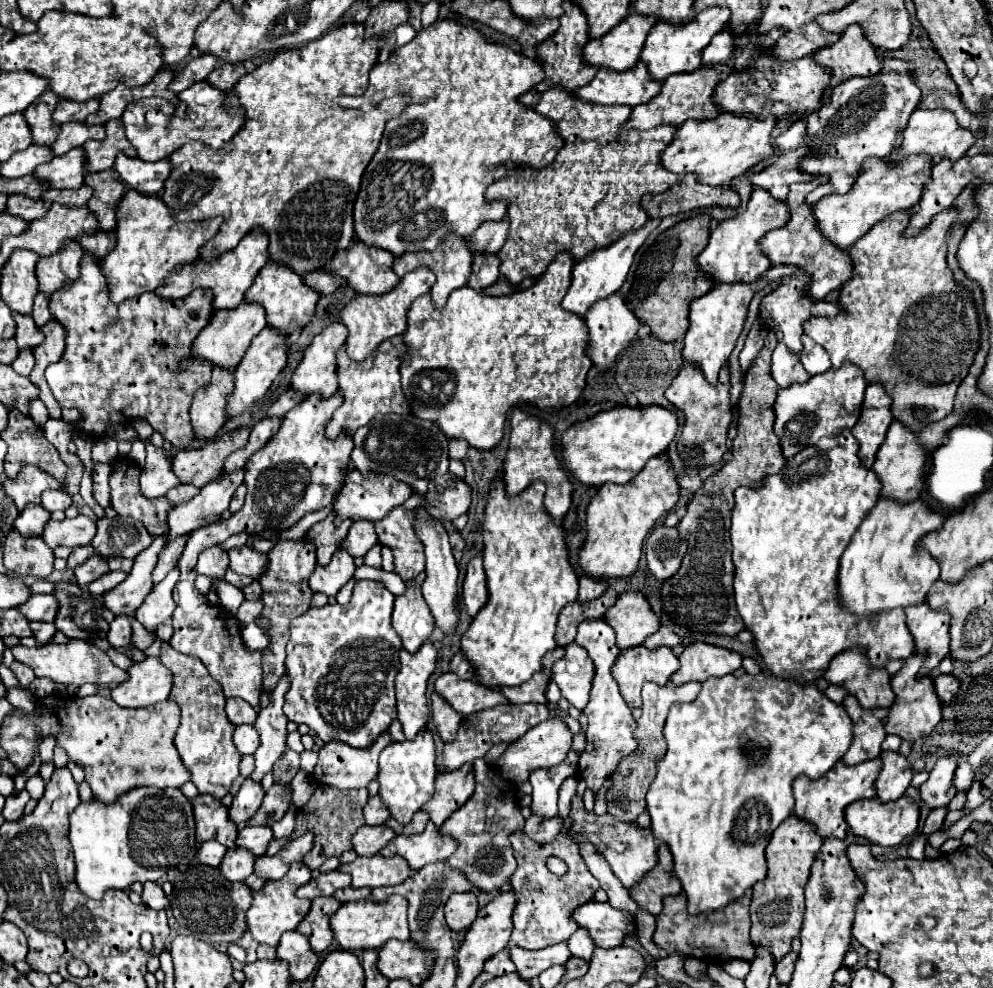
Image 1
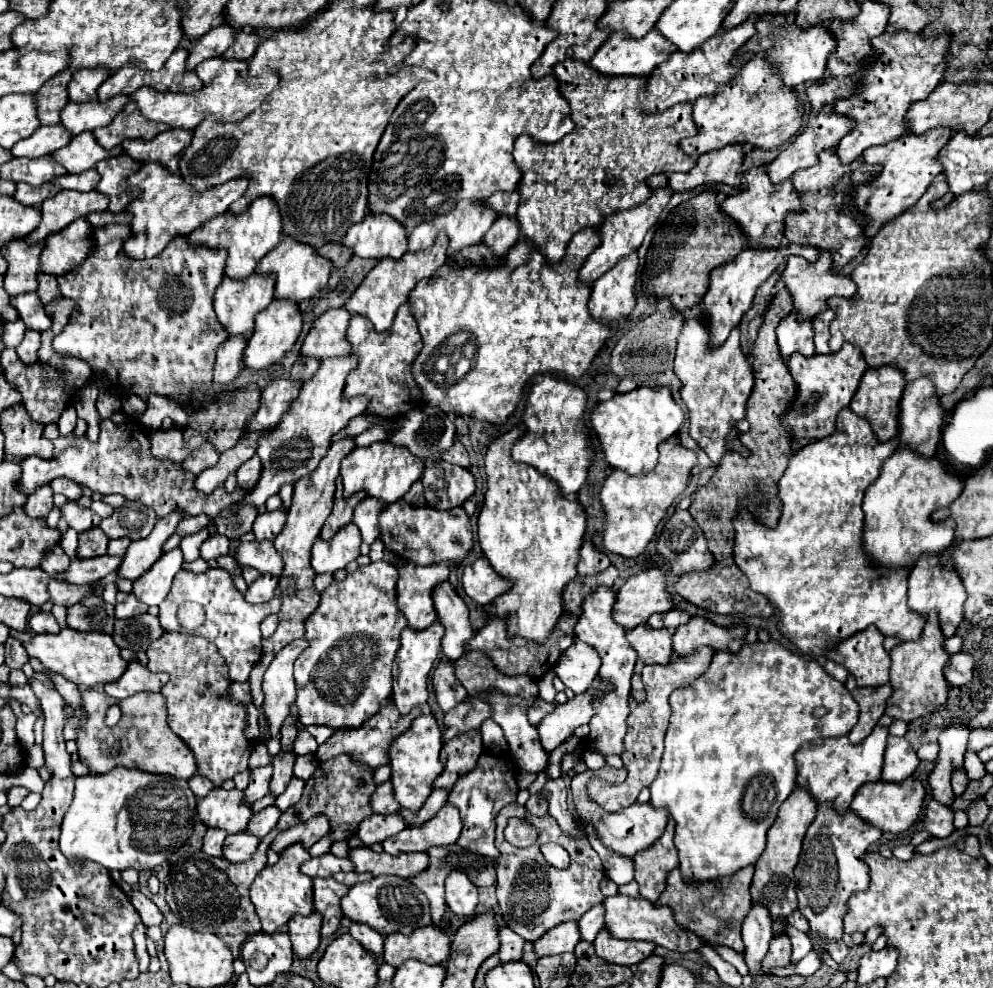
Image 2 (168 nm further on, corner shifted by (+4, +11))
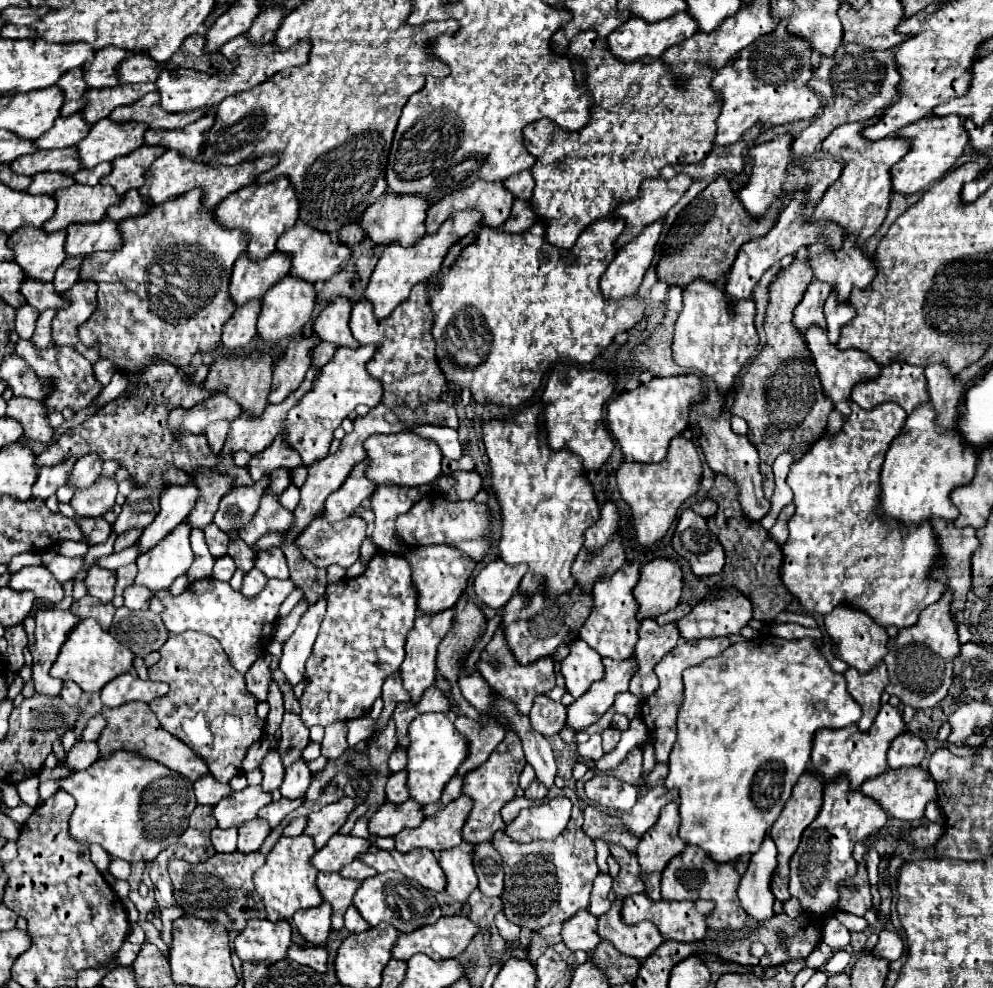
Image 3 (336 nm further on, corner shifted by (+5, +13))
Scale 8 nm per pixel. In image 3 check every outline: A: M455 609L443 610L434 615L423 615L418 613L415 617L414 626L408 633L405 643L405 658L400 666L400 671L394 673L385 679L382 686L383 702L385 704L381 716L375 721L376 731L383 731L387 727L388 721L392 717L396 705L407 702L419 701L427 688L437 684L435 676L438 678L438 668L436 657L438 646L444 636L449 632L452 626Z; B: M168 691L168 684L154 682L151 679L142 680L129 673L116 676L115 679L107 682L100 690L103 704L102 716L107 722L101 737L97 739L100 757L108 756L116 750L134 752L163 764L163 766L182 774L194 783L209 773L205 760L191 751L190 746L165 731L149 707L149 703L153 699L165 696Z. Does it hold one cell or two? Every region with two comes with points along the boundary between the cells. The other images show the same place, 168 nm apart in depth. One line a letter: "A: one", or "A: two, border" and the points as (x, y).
A: two, border (400, 671), (399, 675), (402, 686), (410, 700)
B: two, border (148, 703), (135, 700), (123, 703), (117, 707), (103, 707)

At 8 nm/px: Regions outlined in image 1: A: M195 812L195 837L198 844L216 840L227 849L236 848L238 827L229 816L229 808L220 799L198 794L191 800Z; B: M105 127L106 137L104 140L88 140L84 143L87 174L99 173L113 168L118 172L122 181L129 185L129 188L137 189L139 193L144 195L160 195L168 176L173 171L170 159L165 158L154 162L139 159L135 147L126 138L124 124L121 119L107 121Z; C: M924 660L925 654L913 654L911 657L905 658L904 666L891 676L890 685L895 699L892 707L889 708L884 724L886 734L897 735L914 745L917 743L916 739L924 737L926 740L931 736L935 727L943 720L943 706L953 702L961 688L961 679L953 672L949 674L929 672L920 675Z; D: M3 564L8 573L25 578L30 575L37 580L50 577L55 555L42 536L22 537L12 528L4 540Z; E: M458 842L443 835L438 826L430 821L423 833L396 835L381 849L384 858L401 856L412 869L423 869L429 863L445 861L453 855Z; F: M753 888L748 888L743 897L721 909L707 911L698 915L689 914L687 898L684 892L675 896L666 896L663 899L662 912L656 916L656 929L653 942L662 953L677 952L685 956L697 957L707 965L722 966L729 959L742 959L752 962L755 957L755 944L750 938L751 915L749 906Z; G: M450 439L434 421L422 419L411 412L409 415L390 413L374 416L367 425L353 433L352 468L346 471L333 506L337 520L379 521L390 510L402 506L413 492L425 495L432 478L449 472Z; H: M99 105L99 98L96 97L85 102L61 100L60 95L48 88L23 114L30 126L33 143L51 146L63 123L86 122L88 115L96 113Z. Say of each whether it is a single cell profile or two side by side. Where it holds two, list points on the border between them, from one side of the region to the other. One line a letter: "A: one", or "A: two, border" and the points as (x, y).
A: one
B: two, border (136, 157), (120, 153), (116, 157), (112, 165), (113, 167)
C: two, border (934, 673), (932, 680), (935, 692), (944, 704)
D: one
E: one
F: one
G: two, border (352, 467), (363, 473), (390, 473), (406, 481), (413, 491)
H: two, border (61, 100), (51, 114), (51, 117), (61, 125)

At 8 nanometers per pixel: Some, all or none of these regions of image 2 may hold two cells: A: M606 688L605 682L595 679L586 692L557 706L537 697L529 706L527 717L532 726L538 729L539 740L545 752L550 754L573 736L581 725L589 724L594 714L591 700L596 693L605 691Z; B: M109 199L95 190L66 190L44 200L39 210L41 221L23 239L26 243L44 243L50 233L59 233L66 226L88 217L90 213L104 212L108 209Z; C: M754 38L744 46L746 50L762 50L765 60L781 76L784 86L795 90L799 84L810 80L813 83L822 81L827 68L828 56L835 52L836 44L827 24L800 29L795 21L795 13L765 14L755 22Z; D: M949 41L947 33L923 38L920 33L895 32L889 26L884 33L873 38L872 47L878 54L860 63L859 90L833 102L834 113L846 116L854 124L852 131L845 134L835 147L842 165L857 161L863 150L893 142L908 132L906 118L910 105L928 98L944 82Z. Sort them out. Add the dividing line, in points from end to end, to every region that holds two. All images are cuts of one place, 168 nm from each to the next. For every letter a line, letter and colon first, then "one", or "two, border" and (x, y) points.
A: two, border (555, 706), (551, 712), (546, 714), (534, 726)
B: one
C: one
D: one

